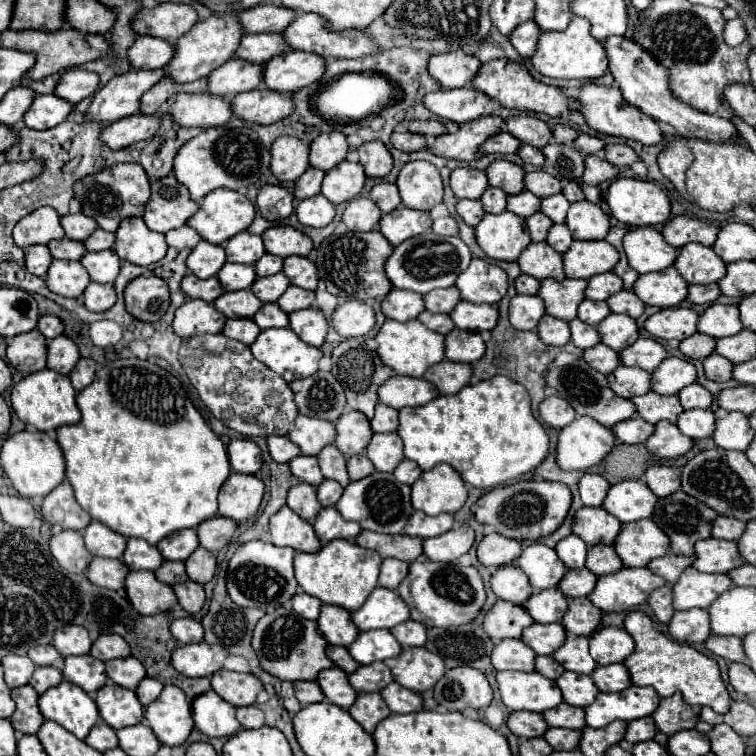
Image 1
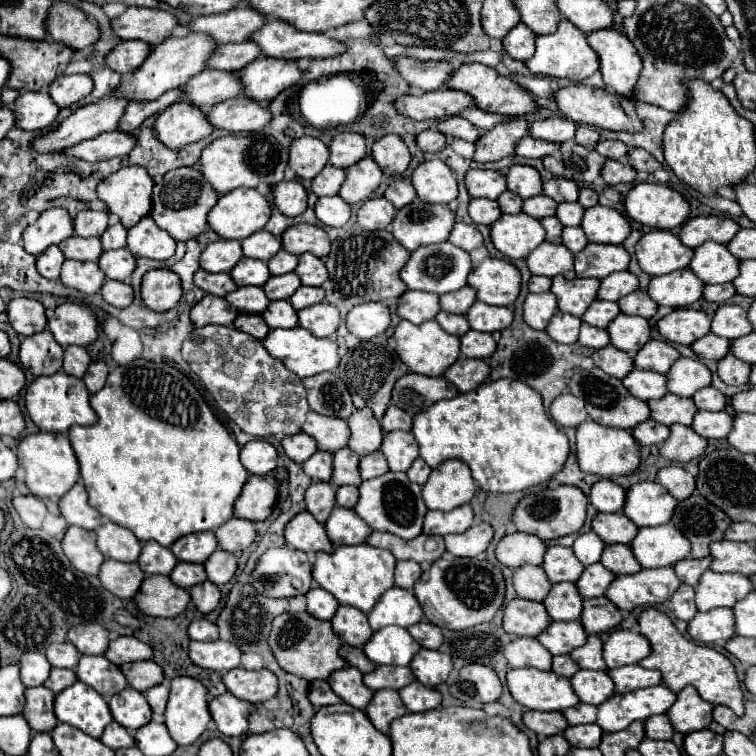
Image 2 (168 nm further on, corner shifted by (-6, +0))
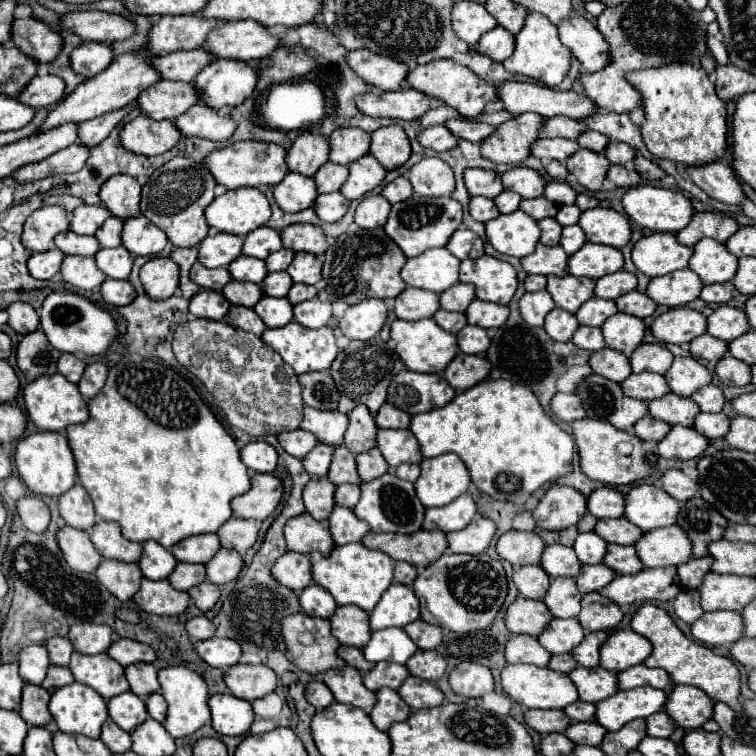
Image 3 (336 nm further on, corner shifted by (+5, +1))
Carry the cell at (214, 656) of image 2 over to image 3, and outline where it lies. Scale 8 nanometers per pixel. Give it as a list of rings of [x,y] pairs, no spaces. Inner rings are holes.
[[[210,637],[206,641],[198,641],[196,645],[198,655],[210,665],[210,667],[220,667],[228,669],[240,661],[242,647],[234,639],[220,639],[220,637]]]

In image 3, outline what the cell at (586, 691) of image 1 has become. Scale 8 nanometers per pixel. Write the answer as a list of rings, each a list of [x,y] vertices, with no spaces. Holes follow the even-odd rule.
[[[600,665],[592,667],[592,669],[576,667],[570,673],[570,679],[578,687],[580,701],[586,701],[586,703],[598,703],[598,701],[602,701],[618,691],[616,673],[608,671]]]

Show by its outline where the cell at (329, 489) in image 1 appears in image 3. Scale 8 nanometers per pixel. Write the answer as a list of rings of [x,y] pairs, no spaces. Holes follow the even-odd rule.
[[[344,483],[344,485],[336,487],[334,499],[336,499],[336,505],[354,507],[360,501],[360,487],[358,485],[352,485],[352,483]]]

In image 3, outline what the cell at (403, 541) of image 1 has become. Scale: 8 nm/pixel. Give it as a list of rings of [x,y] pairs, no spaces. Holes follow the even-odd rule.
[[[416,531],[410,535],[396,535],[396,533],[366,533],[362,543],[368,549],[378,549],[390,555],[396,561],[408,561],[416,567],[426,569],[430,563],[440,559],[446,549],[446,533],[440,531]]]

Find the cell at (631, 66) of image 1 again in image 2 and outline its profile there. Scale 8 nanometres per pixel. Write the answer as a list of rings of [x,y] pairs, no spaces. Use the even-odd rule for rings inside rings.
[[[597,30],[587,34],[587,42],[599,54],[601,74],[609,88],[635,100],[635,82],[639,82],[641,58],[629,38],[617,30]]]

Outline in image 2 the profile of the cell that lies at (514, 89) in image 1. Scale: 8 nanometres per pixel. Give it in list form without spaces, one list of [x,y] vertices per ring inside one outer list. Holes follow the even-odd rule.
[[[471,62],[471,64],[461,64],[451,80],[449,80],[449,88],[455,88],[455,90],[463,90],[467,94],[471,94],[477,102],[477,106],[481,110],[487,110],[487,112],[495,112],[495,114],[503,114],[503,116],[523,116],[523,114],[531,114],[531,112],[537,112],[537,102],[533,98],[533,94],[529,94],[521,84],[517,84],[513,78],[509,76],[501,76],[497,74],[495,68],[491,66],[485,66],[485,64],[479,64],[479,62]]]

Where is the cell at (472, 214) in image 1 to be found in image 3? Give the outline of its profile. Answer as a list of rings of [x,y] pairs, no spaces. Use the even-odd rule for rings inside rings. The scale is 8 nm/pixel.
[[[472,197],[468,209],[470,209],[470,215],[480,223],[486,223],[486,221],[496,219],[500,215],[500,211],[496,209],[494,201],[486,199],[486,197]]]

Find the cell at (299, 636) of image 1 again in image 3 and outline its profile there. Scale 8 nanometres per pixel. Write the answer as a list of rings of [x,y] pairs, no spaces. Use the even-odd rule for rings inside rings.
[[[296,613],[290,615],[282,621],[282,635],[284,635],[284,643],[290,651],[290,659],[292,663],[312,675],[324,673],[328,669],[342,669],[346,667],[346,663],[336,655],[340,643],[336,641],[336,637],[330,631],[330,621],[328,619],[320,619],[320,617],[310,617],[306,613]]]

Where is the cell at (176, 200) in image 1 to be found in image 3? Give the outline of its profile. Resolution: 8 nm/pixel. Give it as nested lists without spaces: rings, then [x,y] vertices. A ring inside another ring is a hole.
[[[176,157],[156,169],[148,183],[142,187],[140,211],[156,227],[160,227],[174,247],[196,247],[208,235],[208,223],[204,209],[214,201],[216,179],[202,161],[192,161],[188,157]]]

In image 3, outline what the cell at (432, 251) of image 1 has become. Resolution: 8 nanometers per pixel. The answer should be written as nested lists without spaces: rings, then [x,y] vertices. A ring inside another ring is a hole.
[[[428,249],[402,267],[402,279],[410,287],[452,287],[458,283],[460,261],[448,249]]]

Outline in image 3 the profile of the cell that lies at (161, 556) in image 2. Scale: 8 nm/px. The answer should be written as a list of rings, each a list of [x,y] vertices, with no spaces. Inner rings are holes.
[[[156,541],[144,543],[144,553],[138,561],[144,577],[148,579],[166,579],[174,571],[176,563],[176,557]]]

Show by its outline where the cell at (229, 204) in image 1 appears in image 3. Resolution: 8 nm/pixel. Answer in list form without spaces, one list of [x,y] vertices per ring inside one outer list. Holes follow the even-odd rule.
[[[256,187],[226,191],[224,195],[216,197],[206,209],[206,219],[210,227],[242,237],[266,225],[270,215],[270,203],[266,195]]]

